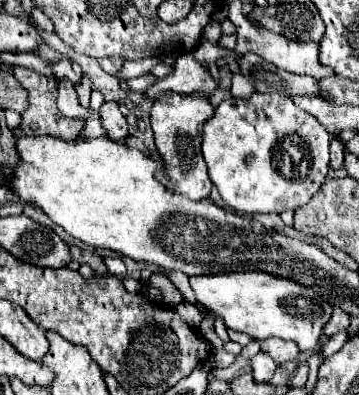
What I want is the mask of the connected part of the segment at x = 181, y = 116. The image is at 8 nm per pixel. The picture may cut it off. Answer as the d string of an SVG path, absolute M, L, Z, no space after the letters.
M165 93L165 97L155 101L151 109L151 129L163 165L163 171L157 171L155 177L159 177L159 181L163 181L163 185L167 185L167 189L171 189L173 193L187 195L189 199L195 201L207 199L213 187L207 173L207 163L199 153L201 131L211 115L213 115L213 105L209 105L203 93L195 93L195 95Z

